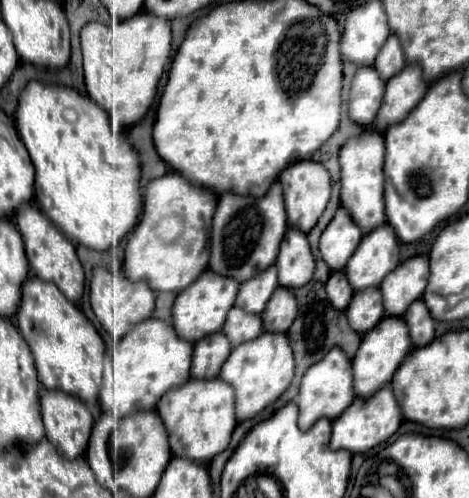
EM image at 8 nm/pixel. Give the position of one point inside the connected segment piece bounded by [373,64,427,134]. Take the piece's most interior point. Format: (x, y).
(403, 92)

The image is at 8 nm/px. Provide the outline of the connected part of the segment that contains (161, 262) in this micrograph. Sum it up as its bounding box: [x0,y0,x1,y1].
[125,172,217,292]

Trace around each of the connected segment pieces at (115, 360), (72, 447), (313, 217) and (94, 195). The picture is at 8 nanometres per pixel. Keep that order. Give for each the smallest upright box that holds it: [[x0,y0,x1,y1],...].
[[99,320,193,418],[41,390,93,460],[279,160,331,234],[17,82,141,250]]

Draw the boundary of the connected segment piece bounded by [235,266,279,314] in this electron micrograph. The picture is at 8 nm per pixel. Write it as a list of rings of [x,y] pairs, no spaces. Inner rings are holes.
[[[271,266],[265,272],[253,276],[251,280],[243,282],[237,294],[235,306],[249,314],[261,314],[273,292],[277,290],[277,268]]]

